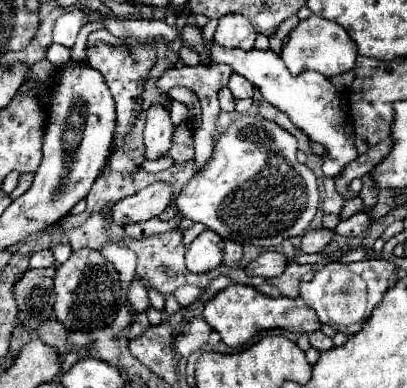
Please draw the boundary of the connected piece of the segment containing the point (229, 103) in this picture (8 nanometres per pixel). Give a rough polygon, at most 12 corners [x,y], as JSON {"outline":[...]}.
{"outline":[[227,87],[219,89],[223,111],[235,109],[235,99]]}

